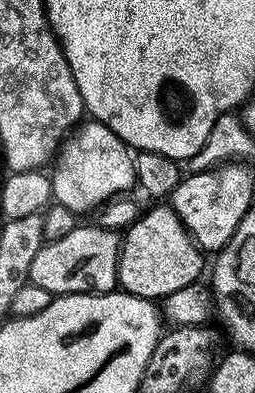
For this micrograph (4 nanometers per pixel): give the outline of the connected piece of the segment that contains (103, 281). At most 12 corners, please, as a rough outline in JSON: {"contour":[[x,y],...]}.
{"contour":[[119,233],[43,243],[29,283],[54,296],[118,288]]}

